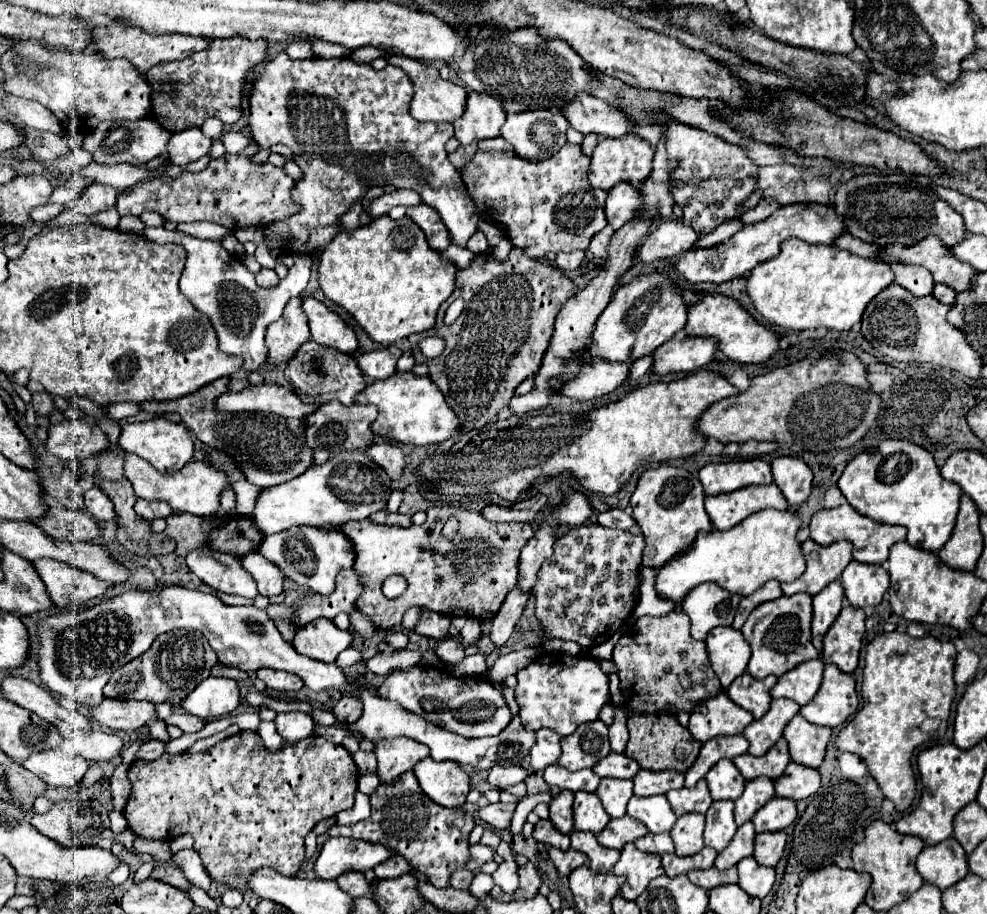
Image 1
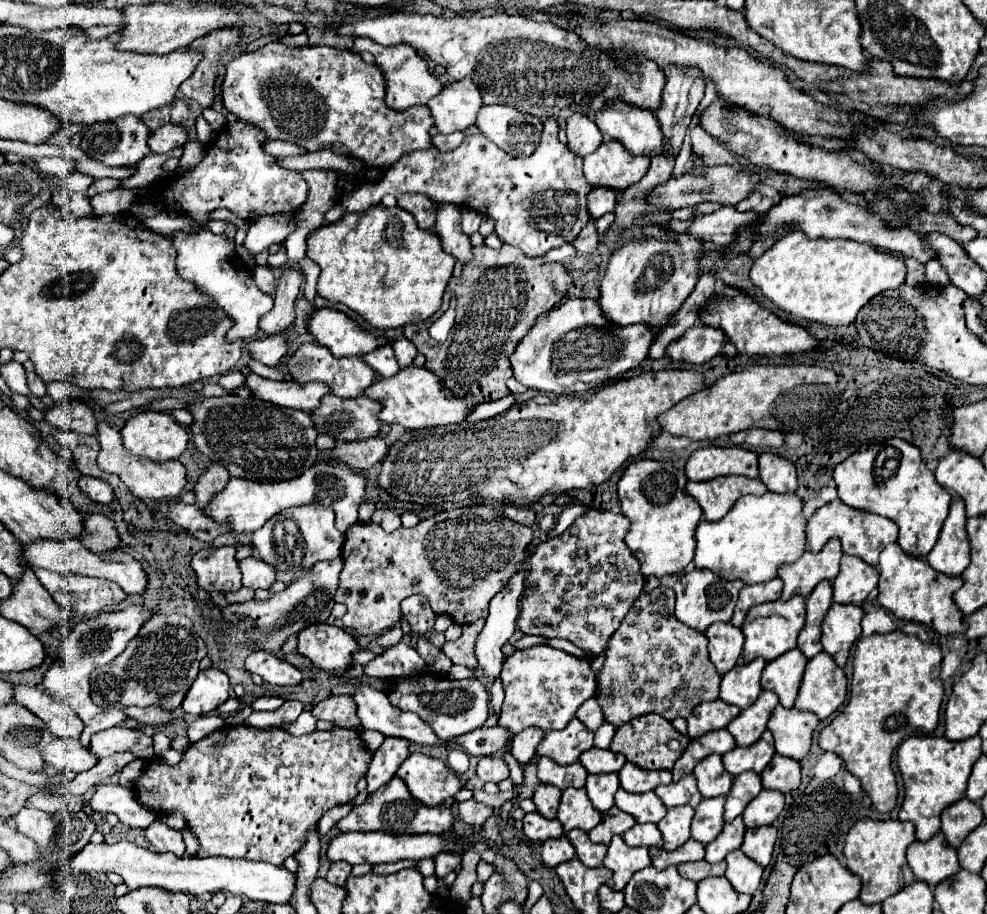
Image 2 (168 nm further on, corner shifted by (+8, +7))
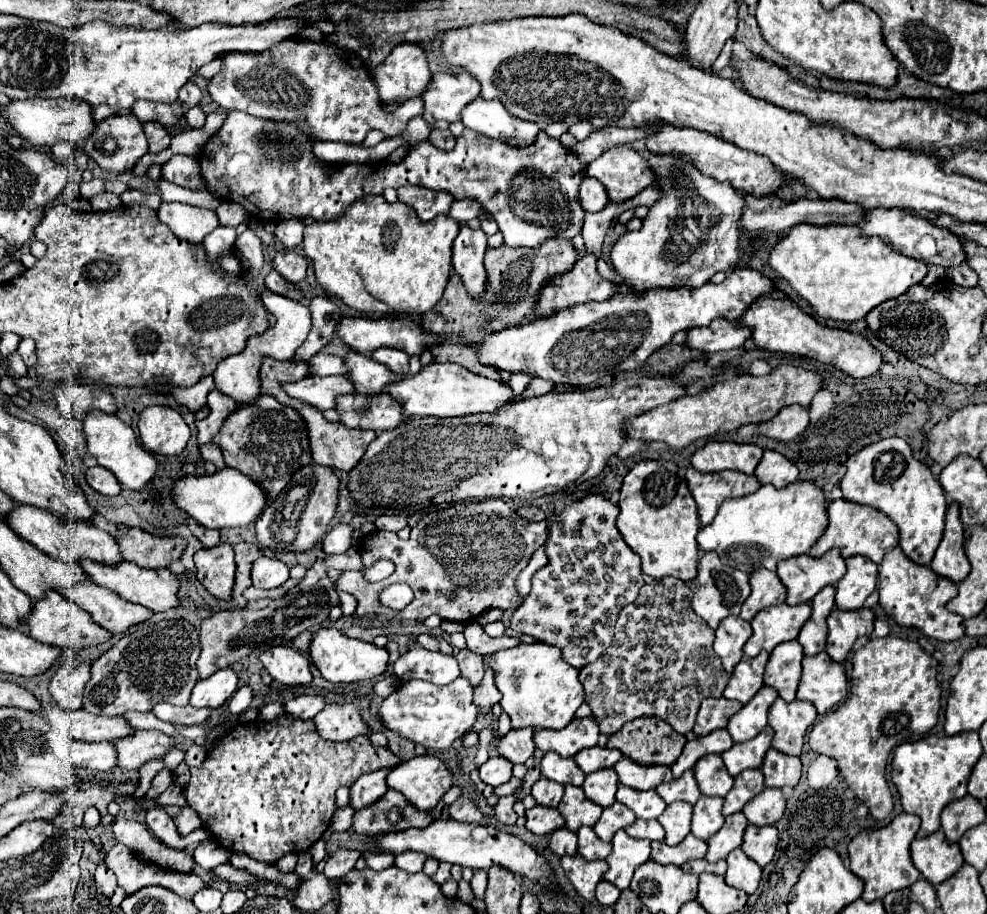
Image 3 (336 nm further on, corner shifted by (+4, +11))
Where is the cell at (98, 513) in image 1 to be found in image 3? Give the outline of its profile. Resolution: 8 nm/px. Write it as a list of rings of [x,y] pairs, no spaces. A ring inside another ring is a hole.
[[[95,465],[91,469],[87,469],[85,473],[87,477],[87,483],[101,495],[107,495],[107,497],[113,497],[113,495],[119,495],[121,487],[119,487],[119,481],[115,481],[115,475],[109,473],[107,469]]]

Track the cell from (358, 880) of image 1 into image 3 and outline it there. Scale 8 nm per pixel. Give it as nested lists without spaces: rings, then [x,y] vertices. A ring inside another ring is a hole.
[[[335,851],[327,863],[325,863],[325,869],[323,873],[329,877],[329,879],[341,879],[343,875],[347,875],[353,867],[355,867],[355,861],[361,857],[361,853],[357,851]]]

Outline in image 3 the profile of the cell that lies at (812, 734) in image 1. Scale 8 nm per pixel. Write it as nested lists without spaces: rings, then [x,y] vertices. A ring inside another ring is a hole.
[[[777,699],[771,705],[771,709],[769,709],[769,725],[775,731],[775,737],[773,737],[771,747],[777,749],[777,751],[781,751],[781,753],[785,753],[785,755],[801,755],[805,733],[813,725],[815,717],[817,717],[817,711],[807,701],[791,701],[791,703],[787,703],[783,699]]]

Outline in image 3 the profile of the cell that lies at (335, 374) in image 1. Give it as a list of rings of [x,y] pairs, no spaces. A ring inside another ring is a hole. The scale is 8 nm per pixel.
[[[349,351],[345,357],[345,367],[347,367],[347,379],[355,385],[355,391],[361,395],[375,395],[383,393],[387,383],[403,379],[401,375],[395,375],[389,371],[385,365],[375,363],[371,357]]]

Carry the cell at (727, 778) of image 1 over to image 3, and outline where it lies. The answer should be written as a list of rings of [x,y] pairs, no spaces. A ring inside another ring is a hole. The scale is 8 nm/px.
[[[707,755],[697,761],[693,767],[695,777],[699,781],[699,789],[703,795],[719,795],[725,797],[733,787],[733,777],[723,765],[721,755]]]

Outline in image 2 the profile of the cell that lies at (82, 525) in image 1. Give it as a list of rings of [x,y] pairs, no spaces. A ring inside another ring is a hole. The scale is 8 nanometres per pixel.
[[[85,515],[85,529],[87,537],[81,537],[81,543],[91,549],[93,553],[105,551],[119,551],[125,545],[119,539],[115,523],[105,515]]]

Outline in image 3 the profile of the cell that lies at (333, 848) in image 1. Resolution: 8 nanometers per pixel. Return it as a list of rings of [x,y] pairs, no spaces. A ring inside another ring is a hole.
[[[437,819],[435,823],[423,829],[405,829],[399,833],[383,833],[383,837],[373,837],[373,845],[377,851],[391,853],[391,855],[399,855],[407,851],[421,851],[439,861],[447,861],[453,865],[457,863],[461,867],[471,867],[471,869],[489,869],[491,865],[501,865],[513,873],[529,877],[531,881],[539,881],[541,885],[555,887],[555,883],[551,881],[553,877],[551,867],[533,847],[523,843],[519,837],[505,833],[501,829],[495,829],[491,825]]]

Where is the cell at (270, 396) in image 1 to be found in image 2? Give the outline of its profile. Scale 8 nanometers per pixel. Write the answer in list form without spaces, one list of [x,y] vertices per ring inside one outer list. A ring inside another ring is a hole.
[[[253,373],[247,377],[247,387],[255,397],[263,401],[271,401],[275,405],[301,409],[301,411],[317,409],[321,397],[331,391],[325,383],[311,381],[305,385],[299,385],[297,381],[273,381]]]

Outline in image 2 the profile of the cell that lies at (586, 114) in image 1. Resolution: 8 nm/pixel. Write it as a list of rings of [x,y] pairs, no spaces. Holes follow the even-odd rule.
[[[609,101],[593,115],[605,139],[623,143],[633,155],[655,157],[665,153],[665,137],[657,117],[647,109],[623,105],[623,101]]]

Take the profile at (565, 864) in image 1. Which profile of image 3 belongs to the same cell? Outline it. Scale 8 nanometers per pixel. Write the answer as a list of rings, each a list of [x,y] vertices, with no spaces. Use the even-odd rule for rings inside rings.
[[[557,829],[549,837],[549,849],[563,857],[563,855],[577,855],[577,833],[571,833],[569,829]]]

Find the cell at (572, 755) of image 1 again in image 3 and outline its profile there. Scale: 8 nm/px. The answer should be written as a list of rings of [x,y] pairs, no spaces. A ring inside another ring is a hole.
[[[593,717],[573,719],[565,729],[537,729],[535,745],[547,753],[557,751],[561,757],[575,757],[581,749],[595,747],[599,737],[599,725],[595,725]]]

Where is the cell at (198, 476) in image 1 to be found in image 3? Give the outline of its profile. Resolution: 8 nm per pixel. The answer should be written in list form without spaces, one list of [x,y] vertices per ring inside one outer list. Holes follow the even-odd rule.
[[[93,409],[83,419],[83,429],[85,429],[85,437],[87,437],[89,455],[93,455],[101,467],[109,469],[123,487],[143,489],[149,481],[155,479],[161,463],[155,459],[155,455],[151,451],[143,449],[143,445],[135,437],[133,429],[127,423],[123,423],[117,415],[109,415],[109,413]],[[111,439],[115,439],[115,441],[111,443]]]

